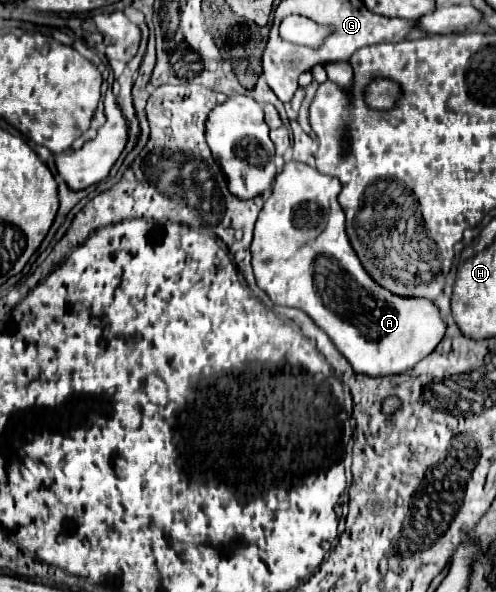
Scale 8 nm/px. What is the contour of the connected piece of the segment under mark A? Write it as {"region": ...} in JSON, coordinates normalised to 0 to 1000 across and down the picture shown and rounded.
{"region":[[[583,272],[571,279],[571,289],[554,302],[550,326],[534,340],[514,377],[514,400],[506,410],[514,471],[522,488],[530,488],[554,515],[579,515],[615,525],[663,566],[663,573],[720,630],[736,630],[744,637],[800,633],[845,613],[885,583],[901,546],[869,505],[796,498],[740,465],[704,410],[696,390],[696,360],[679,343],[683,323],[683,302],[659,299],[619,275]]]}

